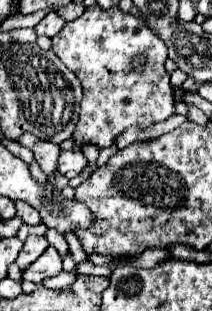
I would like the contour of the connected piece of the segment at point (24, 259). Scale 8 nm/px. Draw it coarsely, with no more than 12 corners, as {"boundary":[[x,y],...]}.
{"boundary":[[30,235],[16,259],[20,269],[34,263],[48,247],[46,237]]}

